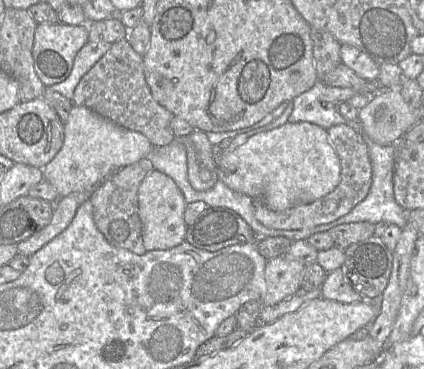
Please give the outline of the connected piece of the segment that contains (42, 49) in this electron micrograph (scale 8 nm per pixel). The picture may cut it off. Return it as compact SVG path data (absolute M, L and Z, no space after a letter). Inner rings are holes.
M37 24L32 58L42 84L49 87L64 81L78 51L88 42L88 24Z

